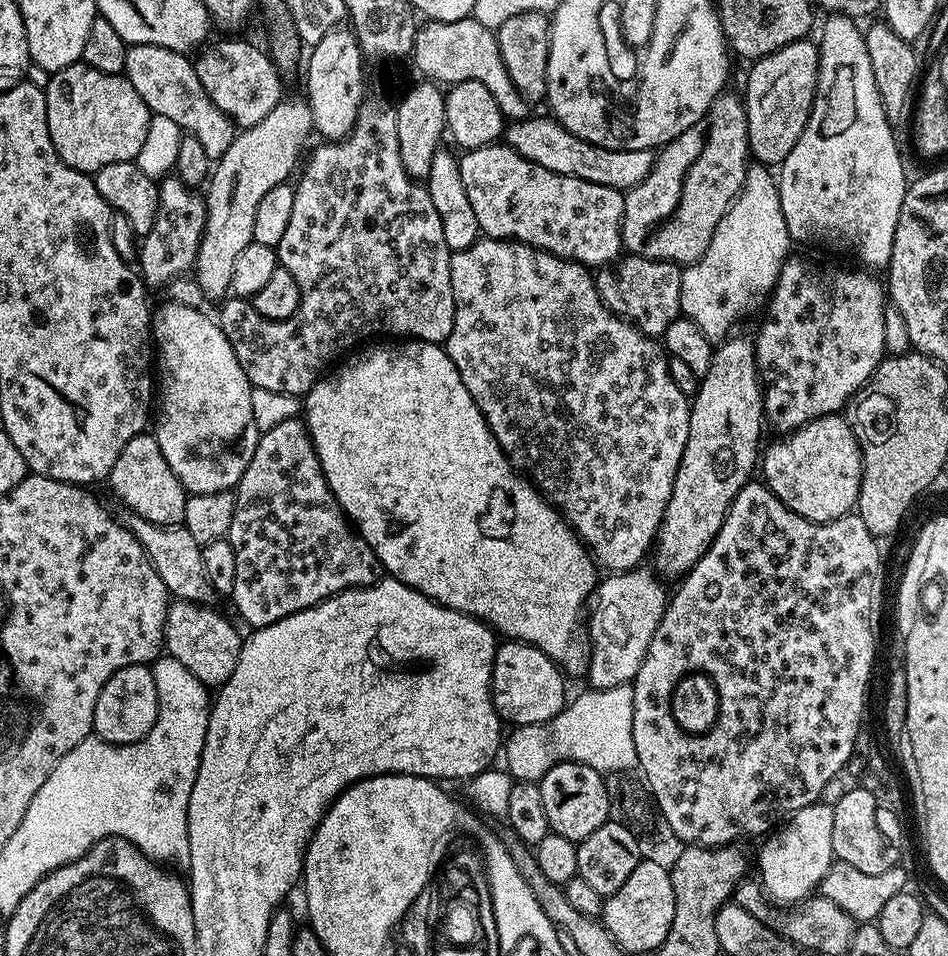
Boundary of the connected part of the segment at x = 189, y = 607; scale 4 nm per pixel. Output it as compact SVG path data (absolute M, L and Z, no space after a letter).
M179 599L169 603L168 617L164 623L164 648L167 655L178 658L178 662L182 662L182 666L186 666L186 670L190 670L190 674L194 674L194 678L198 678L204 683L205 688L219 689L220 685L225 684L230 678L230 674L234 674L236 663L240 657L241 643L242 636L236 633L235 626L226 617L219 616L212 606Z

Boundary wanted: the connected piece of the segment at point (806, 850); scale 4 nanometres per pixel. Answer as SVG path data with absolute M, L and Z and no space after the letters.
M817 802L793 812L761 846L760 857L754 860L754 868L760 871L760 880L765 888L763 891L766 896L768 891L769 901L780 900L776 902L784 906L799 904L817 891L825 874L832 869L832 804L824 803Z

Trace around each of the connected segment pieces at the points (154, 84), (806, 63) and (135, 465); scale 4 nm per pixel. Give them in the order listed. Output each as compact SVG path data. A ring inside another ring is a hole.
M153 44L131 45L124 63L124 75L153 115L173 119L181 131L197 138L211 162L219 160L229 148L236 133L236 125L206 95L195 63L185 53L166 50L165 47Z
M805 38L790 42L790 46L782 46L780 50L774 50L774 54L757 59L748 72L748 81L742 93L742 110L748 119L751 159L761 165L783 164L786 154L794 150L794 142L802 138L802 130L810 118L820 65L817 45L810 41Z
M141 434L126 442L122 454L118 454L118 462L112 467L110 483L131 515L161 526L176 526L183 521L180 519L184 516L184 504L186 508L186 489L176 472L170 470L155 435Z

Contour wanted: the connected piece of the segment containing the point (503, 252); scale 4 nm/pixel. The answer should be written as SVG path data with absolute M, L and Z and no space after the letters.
M477 238L466 250L452 253L450 286L454 298L454 326L446 341L446 351L466 390L471 394L472 401L488 423L492 437L508 457L508 463L551 501L556 511L580 537L597 569L608 574L633 571L643 561L640 559L649 555L656 539L656 531L664 521L664 511L670 502L674 478L682 462L682 450L686 450L688 437L690 400L687 395L684 397L680 393L679 386L672 382L668 374L670 360L665 349L653 337L642 335L627 320L617 318L608 311L608 305L596 289L593 273L583 264L561 260L559 256L551 256L550 253L531 248L528 244L514 240Z

